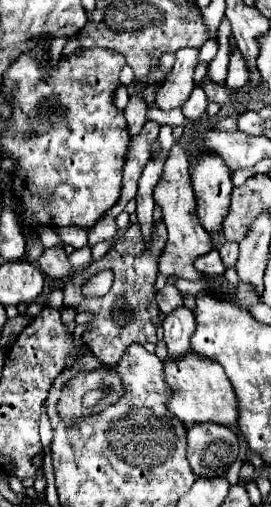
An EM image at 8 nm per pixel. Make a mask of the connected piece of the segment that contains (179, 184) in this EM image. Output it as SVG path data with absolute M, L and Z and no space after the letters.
M175 145L169 153L169 159L165 161L163 179L155 187L155 203L163 209L163 221L169 231L167 245L163 249L163 255L159 257L159 273L165 277L181 277L187 281L199 281L199 279L211 279L203 271L195 271L195 259L203 255L203 251L211 251L211 237L201 227L197 213L195 213L195 195L191 187L189 177L189 159L185 155L185 149Z

